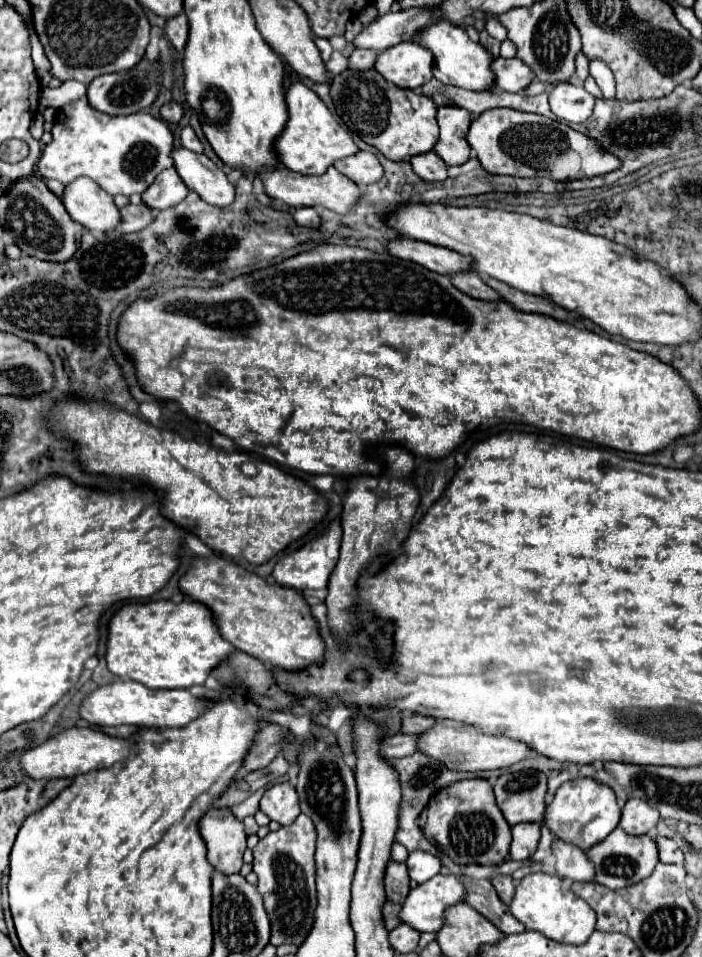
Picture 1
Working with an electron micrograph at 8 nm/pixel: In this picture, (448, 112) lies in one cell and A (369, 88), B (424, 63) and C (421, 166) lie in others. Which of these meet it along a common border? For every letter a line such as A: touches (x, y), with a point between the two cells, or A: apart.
A: touches (438, 127)
B: apart
C: touches (440, 157)

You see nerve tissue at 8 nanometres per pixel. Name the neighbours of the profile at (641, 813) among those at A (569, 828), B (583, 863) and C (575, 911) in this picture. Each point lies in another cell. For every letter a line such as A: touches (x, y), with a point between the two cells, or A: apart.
A: touches (619, 815)
B: apart
C: apart

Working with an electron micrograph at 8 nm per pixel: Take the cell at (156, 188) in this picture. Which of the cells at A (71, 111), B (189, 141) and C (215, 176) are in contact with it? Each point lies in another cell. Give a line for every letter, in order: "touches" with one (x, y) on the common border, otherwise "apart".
A: touches (155, 179)
B: apart
C: touches (180, 178)

